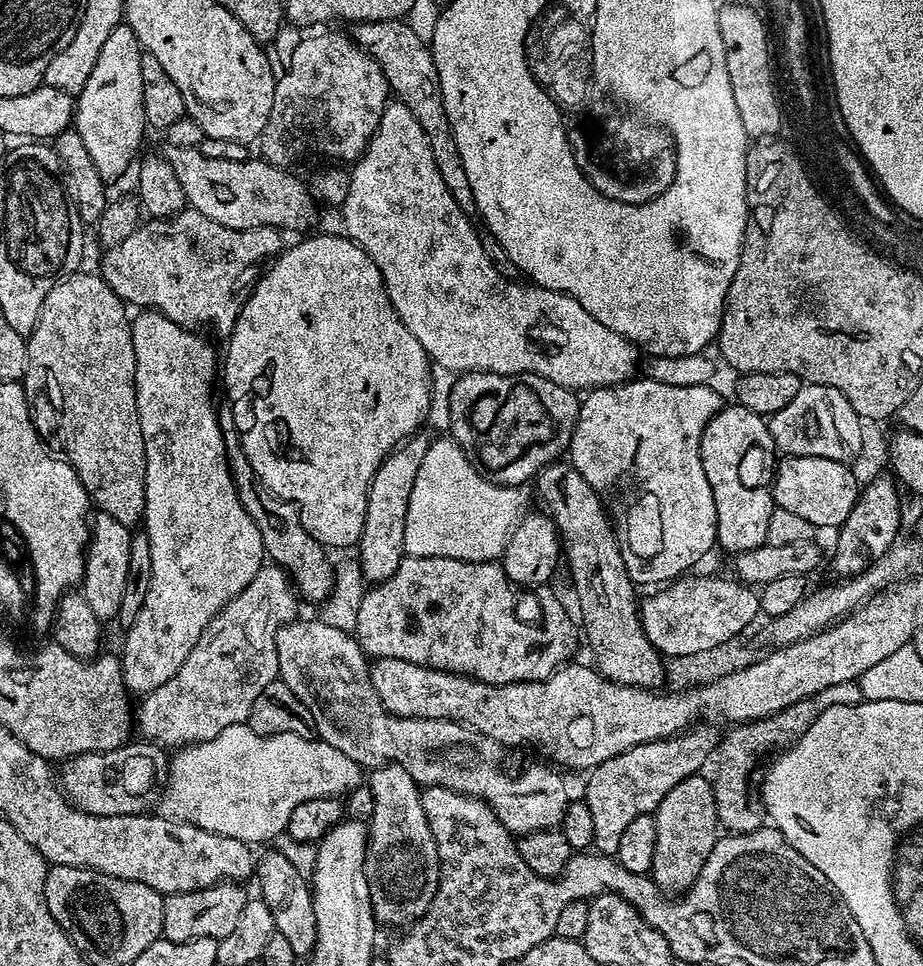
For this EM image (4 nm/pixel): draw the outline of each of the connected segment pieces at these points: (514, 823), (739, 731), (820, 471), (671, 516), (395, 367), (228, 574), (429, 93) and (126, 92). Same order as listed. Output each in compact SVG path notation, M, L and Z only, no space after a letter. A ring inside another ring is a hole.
M297 618L292 621L291 624L284 625L281 628L280 632L276 635L276 649L278 650L278 670L280 671L279 679L284 681L286 686L290 686L290 690L294 690L294 694L300 699L302 702L302 706L306 706L306 710L308 711L308 719L310 721L311 727L314 729L315 735L326 741L330 746L334 746L334 750L342 750L342 754L346 754L346 758L354 758L354 762L360 765L361 769L371 770L373 768L380 768L383 764L397 764L398 766L402 766L406 770L406 774L410 774L410 778L414 778L414 782L418 786L423 786L424 788L449 788L450 790L454 790L455 792L460 792L464 796L477 796L479 800L485 800L488 805L494 810L494 814L500 819L502 822L502 826L506 826L509 832L513 834L523 834L526 832L533 832L534 830L546 830L547 828L559 828L560 823L562 822L562 818L566 814L566 806L570 802L570 795L568 796L568 784L563 780L562 777L559 776L561 773L557 771L555 767L547 766L548 768L543 768L542 765L536 764L533 768L528 768L525 772L520 772L517 776L512 776L509 780L504 780L504 772L499 768L496 763L500 760L500 752L502 752L502 746L498 743L494 738L490 738L486 734L482 734L481 732L475 732L472 728L468 727L467 724L460 724L457 720L435 720L434 718L414 718L413 716L391 716L390 713L386 710L386 706L382 702L382 698L378 698L378 690L374 690L374 686L372 685L372 674L370 671L370 660L369 657L365 656L363 650L360 648L360 643L356 641L355 635L351 632L343 632L342 630L335 629L334 626L324 624L323 620L320 618L315 618L315 620L303 620L303 618Z
M791 711L779 712L767 716L764 720L753 720L747 724L734 724L720 737L714 753L716 776L711 777L716 803L716 819L719 827L728 834L746 834L765 827L766 820L761 809L752 805L752 792L748 783L752 780L752 771L763 756L771 757L785 748L791 748L804 735L805 725L792 724ZM772 752L772 753L771 753ZM760 811L760 812L759 812ZM761 816L761 817L760 817Z
M785 455L777 463L771 487L775 507L791 510L793 514L806 518L806 522L818 530L839 529L846 518L850 518L850 510L854 510L862 491L861 481L856 481L855 474L848 468L851 467L842 460Z
M633 378L626 381L625 384L615 384L609 388L593 388L581 399L580 413L572 431L572 440L568 443L567 455L570 457L570 463L578 470L578 474L582 474L582 478L586 478L586 482L590 482L590 486L594 486L594 490L604 501L604 507L612 521L612 527L616 530L616 541L620 547L622 562L626 562L626 570L630 574L633 584L637 586L643 586L643 584L667 585L669 582L691 573L695 569L692 567L711 548L717 547L714 490L710 490L710 482L706 482L706 470L702 470L702 458L700 457L702 434L722 407L720 396L712 387L711 383L667 384L647 378Z
M312 235L297 239L300 241L289 248L287 245L259 273L256 283L252 286L252 292L248 295L248 301L244 303L244 308L234 322L234 330L226 337L228 349L222 352L222 380L224 376L224 392L228 395L229 404L227 407L231 411L236 433L240 435L240 449L246 454L250 466L254 466L256 478L277 498L296 507L302 526L319 544L324 545L325 549L352 550L360 542L362 526L366 522L366 498L378 466L391 454L393 448L403 444L415 432L421 431L423 424L420 423L427 418L428 411L432 408L434 368L426 350L422 350L422 342L418 342L418 338L414 338L414 334L410 334L410 330L406 330L406 326L398 318L388 292L384 289L382 274L378 266L374 266L374 258L370 258L370 254L366 254L362 246L349 240L347 235Z
M144 310L133 315L130 320L132 329L132 341L134 342L134 358L136 359L136 405L138 406L138 422L142 426L142 442L146 450L146 486L144 487L144 518L142 530L150 538L150 591L146 594L146 602L142 602L142 610L138 610L138 618L134 618L132 624L127 625L128 637L124 640L124 652L120 656L120 669L124 675L124 686L129 693L147 694L162 682L170 682L174 674L178 674L178 666L186 662L190 650L194 650L194 642L202 638L202 630L216 615L226 606L226 602L233 600L237 594L250 584L250 578L258 574L258 570L266 563L266 553L262 546L262 534L258 534L258 526L254 526L254 518L246 514L242 502L238 498L238 490L234 486L234 478L228 472L228 451L224 445L224 431L220 428L218 408L212 405L212 379L218 376L218 352L215 352L206 341L203 340L199 331L183 328L170 318L166 318L161 312Z
M403 19L366 20L353 28L356 29L351 29L352 39L376 59L391 95L399 104L406 106L406 110L414 114L418 126L422 126L422 134L426 134L426 142L430 142L430 151L434 153L434 162L438 165L438 174L442 174L442 182L446 182L446 190L450 190L454 202L458 202L467 216L475 217L474 190L470 190L470 178L466 178L466 170L462 167L462 154L458 154L458 142L454 142L450 118L446 118L442 86L438 82L438 70L434 66L431 47L418 38L418 34L414 34L414 30L410 30Z
M121 22L110 38L106 38L98 53L98 62L94 62L94 71L86 78L86 86L82 86L79 96L75 97L74 105L74 129L82 134L82 142L98 174L106 182L118 179L128 167L133 167L136 151L146 133L142 106L142 49L128 24Z

